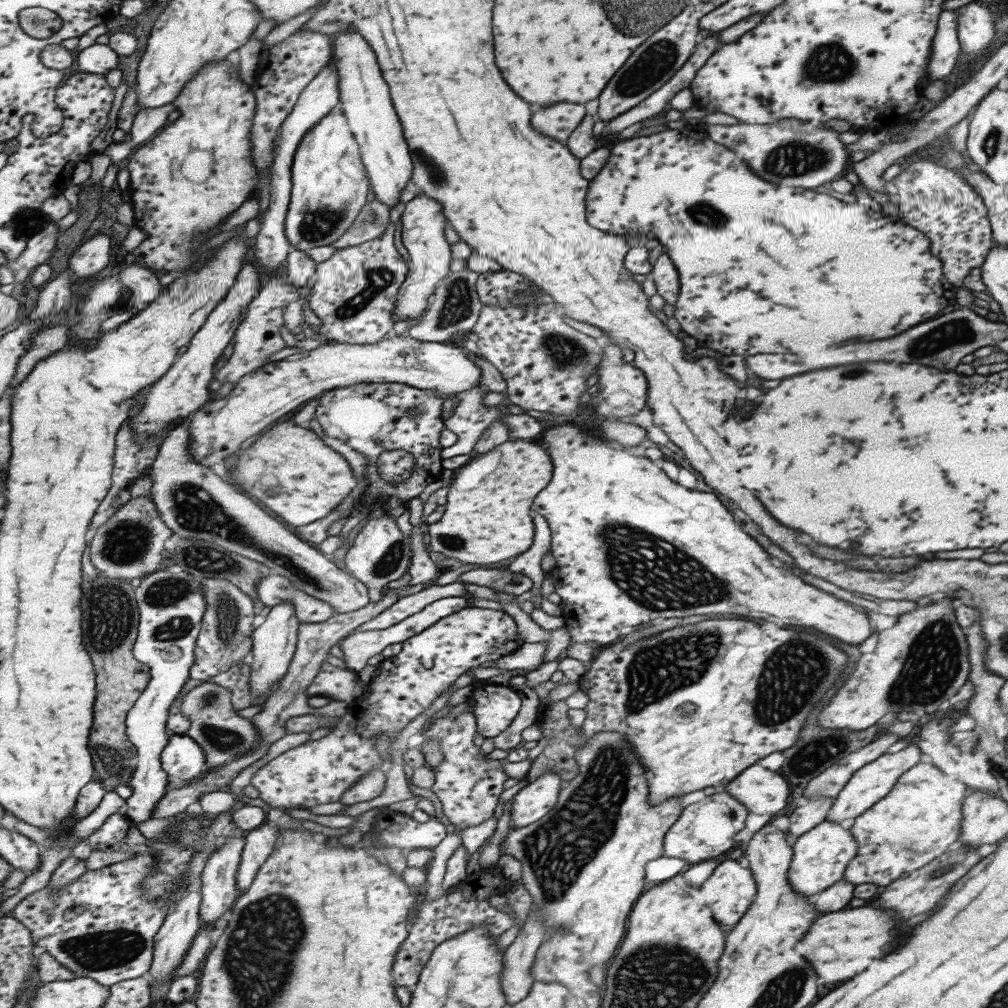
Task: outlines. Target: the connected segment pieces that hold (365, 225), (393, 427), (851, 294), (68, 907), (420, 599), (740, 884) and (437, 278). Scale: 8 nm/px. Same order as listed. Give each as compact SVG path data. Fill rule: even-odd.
M371 198L370 202L363 206L352 228L345 233L345 236L341 236L337 242L329 246L341 249L379 239L389 225L389 206L379 202L376 198Z
M389 382L389 383L361 383L357 386L339 388L335 390L326 391L321 397L319 404L316 407L315 418L322 425L323 430L333 438L337 440L342 440L351 446L353 450L365 454L369 458L369 465L367 465L367 473L365 473L365 482L367 482L366 489L360 493L359 505L364 506L369 511L373 511L378 508L378 502L382 501L382 505L385 503L384 500L389 498L389 496L396 496L404 504L408 504L409 500L417 498L429 484L433 482L442 481L441 476L443 476L443 466L441 462L444 459L444 449L441 448L441 432L443 428L446 427L446 421L443 420L443 403L445 400L433 395L432 390L423 390L422 388L410 387L406 384L401 384L399 382ZM416 406L426 406L418 415L413 416L410 413L412 408ZM393 450L405 450L411 452L413 457L415 457L415 472L413 476L408 480L407 483L403 484L391 484L391 482L385 482L381 478L381 472L379 472L379 466L377 466L377 461L379 457L383 455L383 452L393 451Z
M697 121L687 123L689 126L671 128L665 132L649 134L630 139L622 139L608 150L607 162L589 181L587 192L587 208L585 214L589 226L597 226L597 230L605 230L611 234L625 236L626 232L641 234L649 240L657 240L664 246L666 255L671 259L677 274L679 286L677 300L674 302L673 316L679 323L680 330L692 336L698 346L717 350L721 354L799 354L811 356L829 346L851 338L861 340L879 340L891 338L919 322L928 321L945 306L958 300L958 288L947 282L942 275L942 264L930 251L930 243L925 235L907 226L901 220L885 216L880 211L872 211L865 205L851 202L845 204L827 194L817 194L813 190L803 188L787 188L763 182L757 178L745 162L741 162L733 152L725 146L711 142L704 127Z
M112 814L106 823L87 838L91 848L101 852L123 852L131 858L106 865L94 872L87 872L62 890L52 890L50 885L24 898L12 911L32 931L32 938L39 951L46 950L57 962L75 971L79 977L97 979L103 986L111 988L124 980L148 976L155 958L155 940L172 904L179 898L158 900L144 894L144 882L154 871L154 856L146 845L148 838L133 821L121 814Z
M455 581L447 586L434 585L427 587L416 593L400 597L393 606L389 606L373 618L368 620L365 624L359 626L354 630L357 632L365 632L367 630L385 630L391 626L403 622L406 618L421 612L426 606L432 602L441 600L447 597L467 597L471 596L467 585L463 582Z
M735 859L724 860L717 864L711 875L701 884L701 892L707 898L707 906L713 918L721 922L721 926L733 926L743 916L743 912L747 910L747 906L755 896L755 888L753 875L747 868L747 864L740 865Z
M425 192L418 195L402 206L402 241L410 255L410 273L401 285L398 294L398 305L394 310L394 321L405 318L423 316L429 306L430 299L436 293L437 285L451 273L451 244L447 242L445 230L453 228L448 216L444 213L444 206Z

